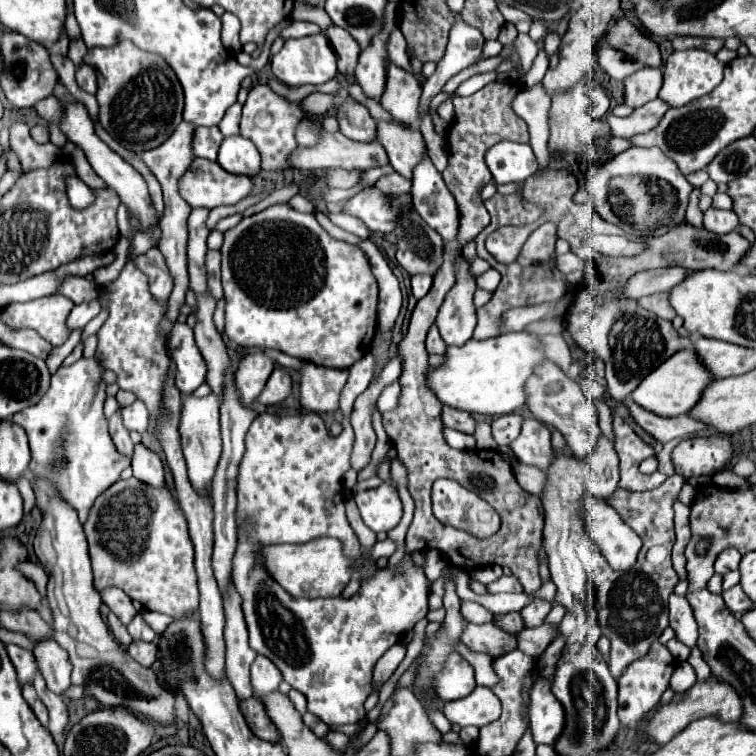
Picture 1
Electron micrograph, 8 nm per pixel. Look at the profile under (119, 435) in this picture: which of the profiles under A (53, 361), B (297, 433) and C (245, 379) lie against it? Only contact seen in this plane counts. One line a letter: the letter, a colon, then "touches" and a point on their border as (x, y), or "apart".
A: apart
B: apart
C: apart

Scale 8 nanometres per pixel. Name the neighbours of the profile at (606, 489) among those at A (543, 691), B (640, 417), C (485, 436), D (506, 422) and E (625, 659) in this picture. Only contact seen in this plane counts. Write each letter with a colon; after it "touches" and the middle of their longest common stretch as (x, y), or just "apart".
A: apart
B: apart
C: apart
D: apart
E: touches (611, 493)

